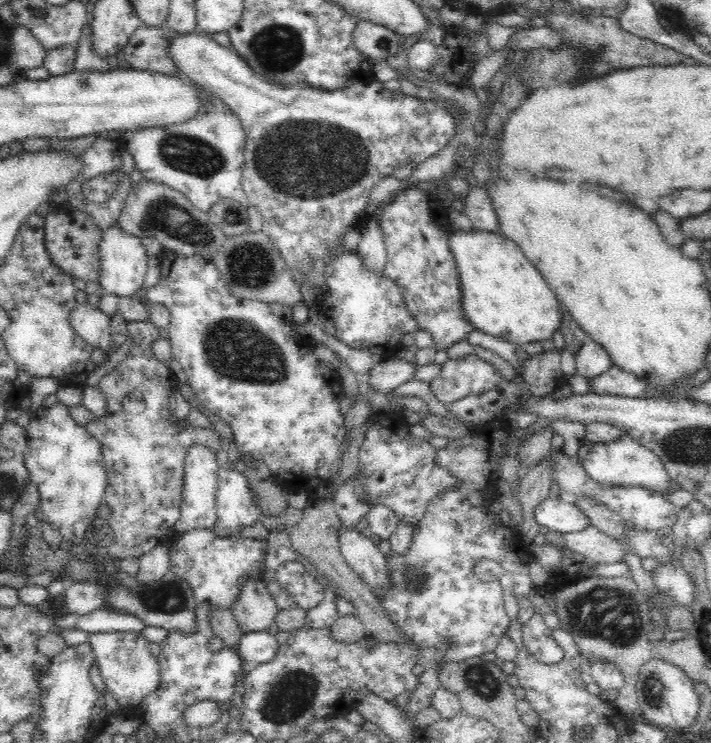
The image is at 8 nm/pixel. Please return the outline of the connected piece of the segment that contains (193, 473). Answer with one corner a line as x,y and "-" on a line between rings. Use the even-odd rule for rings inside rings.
192,444
188,448
184,465
184,490
180,503
180,518
174,523
174,536
183,535
192,529
211,529
216,522
217,512
215,505
215,492
217,490
217,476
220,464
216,455
203,444

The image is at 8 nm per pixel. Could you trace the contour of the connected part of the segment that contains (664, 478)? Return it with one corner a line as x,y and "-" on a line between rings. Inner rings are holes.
628,435
608,443
584,441
581,443
581,448
579,461
584,465
584,471
588,473
588,477
597,484
607,488
630,486
648,488
662,494
669,492
671,478
664,468
664,463
654,454
654,451
642,446

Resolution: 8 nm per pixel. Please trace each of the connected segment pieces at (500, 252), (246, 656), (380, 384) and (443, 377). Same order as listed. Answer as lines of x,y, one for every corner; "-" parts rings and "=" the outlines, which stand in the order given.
473,229
471,232
452,230
449,235
449,246
459,268
462,309
475,329
520,346
553,338
556,330
560,328
564,306
516,243
500,233
=
268,630
243,633
240,637
237,653
247,665
270,662
279,650
276,635
=
396,356
380,359
371,368
369,384
381,394
388,394
400,384
413,379
417,364
=
471,355
442,363
440,374
429,382
429,388
440,402
449,405
464,396
492,390
502,378
494,365

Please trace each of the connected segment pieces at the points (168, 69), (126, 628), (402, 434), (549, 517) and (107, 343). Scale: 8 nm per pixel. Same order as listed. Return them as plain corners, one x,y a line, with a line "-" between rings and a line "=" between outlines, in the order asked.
140,26
132,32
128,44
122,48
124,58
131,68
160,72
170,76
180,75
174,59
168,55
170,30
160,27
=
98,609
83,615
66,613
66,616
54,618
57,628
84,630
84,632
136,632
145,628
144,621
132,614
116,609
=
388,410
388,414
380,414
380,416
372,416
372,420
374,420
374,426
372,428
369,428
367,432
365,433
365,436
367,437
367,440
364,440
362,445
360,446
359,453
358,453
358,470
352,476
346,483
345,487
339,488
335,492
335,498
333,499
333,507
335,508
335,511
337,512
337,515
340,517
341,523
350,528
350,527
356,527
358,524
358,521
366,516
367,512
372,508
369,504
381,504
387,507
390,507
402,522
408,522
412,523
416,526
416,523
424,516
425,510
427,509
428,503
436,496
436,494
440,494
440,492
444,491
450,491
450,490
456,490
460,489
460,483
456,481
454,476
452,476
445,468
442,468
441,466
438,466
435,461
435,452
436,449
433,447
430,443
428,443
428,440
426,439
419,439
418,437
414,436
409,430
408,430
408,423
404,422
404,418
402,418
402,412
396,411
396,414
394,414
394,410
=
554,495
542,500
534,508
534,518
540,526
560,534
580,532
590,526
588,515
580,510
576,503
568,503
=
88,301
83,304
76,303
70,311
69,321
76,335
89,347
102,349
105,356
116,352
112,347
110,318
98,307
94,307

